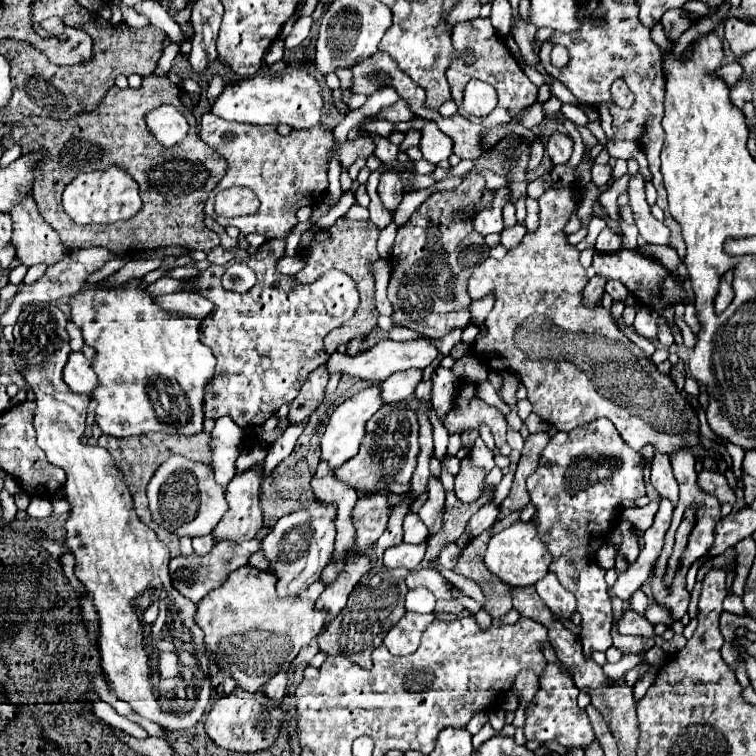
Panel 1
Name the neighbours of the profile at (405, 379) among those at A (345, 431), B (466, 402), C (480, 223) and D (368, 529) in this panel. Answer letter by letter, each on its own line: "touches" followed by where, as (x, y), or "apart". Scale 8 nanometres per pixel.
A: touches (381, 393)
B: apart
C: apart
D: apart

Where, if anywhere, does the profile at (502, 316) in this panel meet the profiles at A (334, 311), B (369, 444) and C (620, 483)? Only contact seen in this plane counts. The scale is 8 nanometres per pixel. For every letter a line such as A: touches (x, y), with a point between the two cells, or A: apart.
A: apart
B: apart
C: touches (613, 426)

